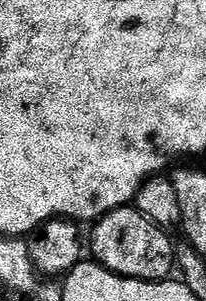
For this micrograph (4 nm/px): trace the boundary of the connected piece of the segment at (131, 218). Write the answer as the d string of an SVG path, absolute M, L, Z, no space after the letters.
M134 206L118 207L115 211L104 215L94 224L91 239L89 235L89 251L94 262L109 269L114 275L124 275L126 279L146 279L163 281L175 267L175 247L164 228L153 225Z

